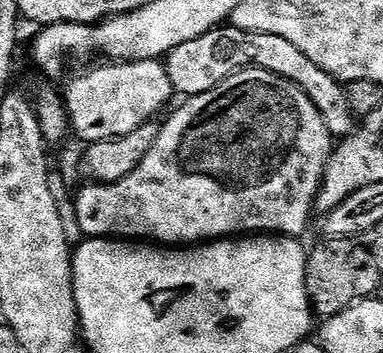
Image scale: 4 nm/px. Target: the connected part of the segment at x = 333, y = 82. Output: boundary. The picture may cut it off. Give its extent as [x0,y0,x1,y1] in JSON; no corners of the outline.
[166,24,358,140]

